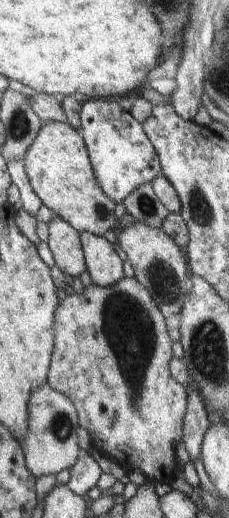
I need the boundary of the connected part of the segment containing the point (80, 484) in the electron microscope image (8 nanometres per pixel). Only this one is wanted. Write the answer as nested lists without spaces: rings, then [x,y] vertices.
[[[82,452],[70,468],[70,479],[67,485],[73,494],[83,497],[97,484],[102,473],[99,464],[93,460],[93,457]]]

